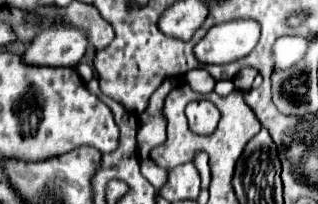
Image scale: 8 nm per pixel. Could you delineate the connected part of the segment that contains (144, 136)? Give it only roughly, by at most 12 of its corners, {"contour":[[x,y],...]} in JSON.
{"contour":[[166,77],[140,115],[138,151],[148,157],[166,139],[162,101],[174,87]]}

